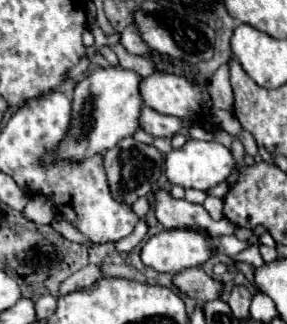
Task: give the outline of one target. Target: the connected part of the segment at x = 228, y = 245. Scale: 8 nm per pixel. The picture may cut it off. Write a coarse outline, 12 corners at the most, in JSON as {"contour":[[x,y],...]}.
{"contour":[[220,236],[218,242],[228,256],[236,256],[246,242],[234,236]]}

